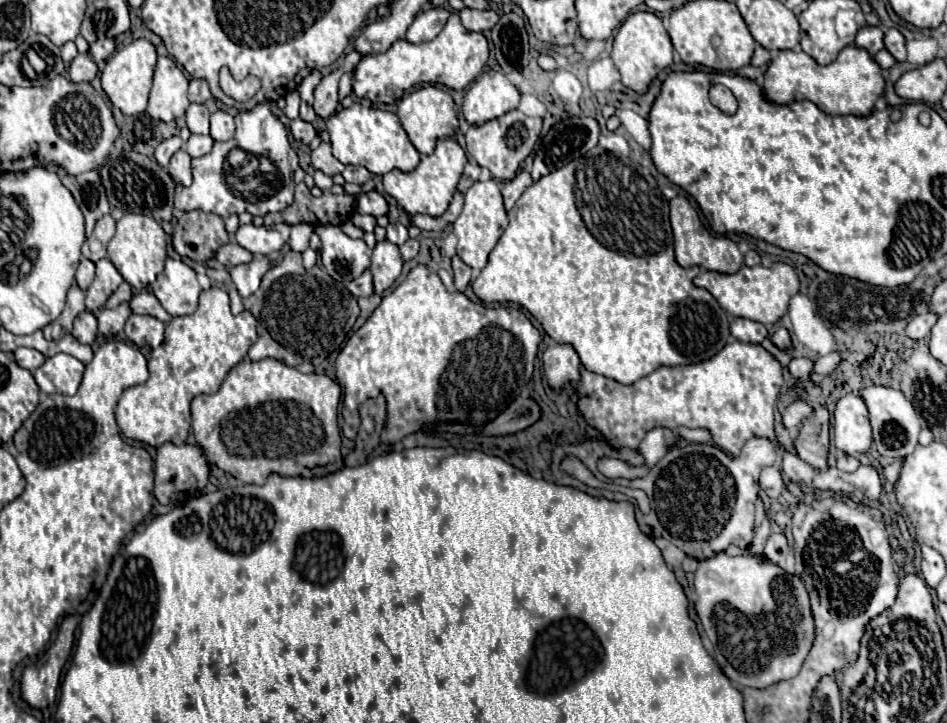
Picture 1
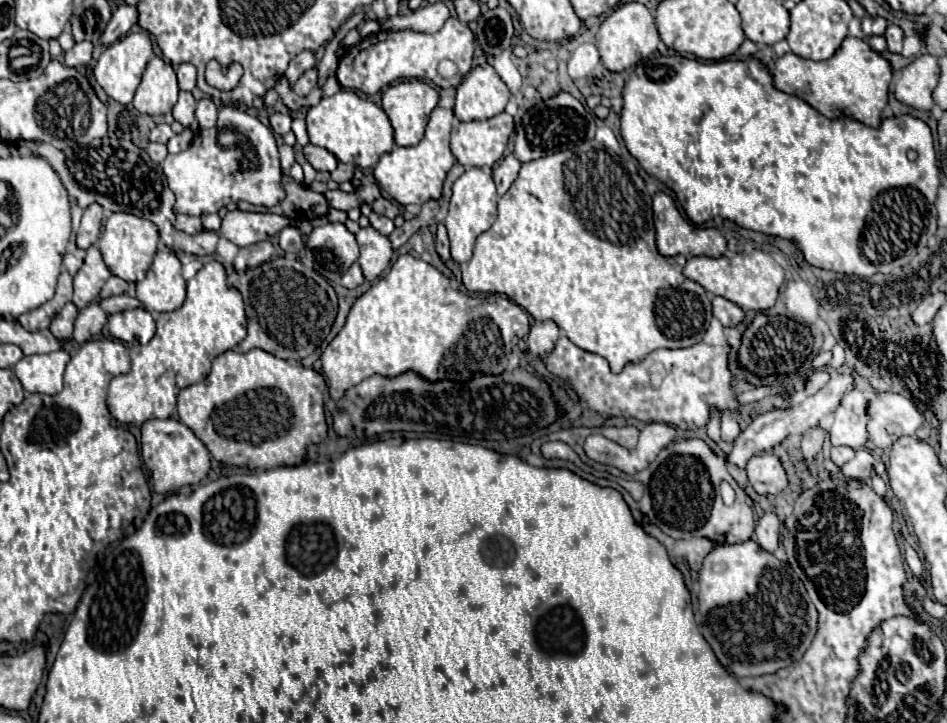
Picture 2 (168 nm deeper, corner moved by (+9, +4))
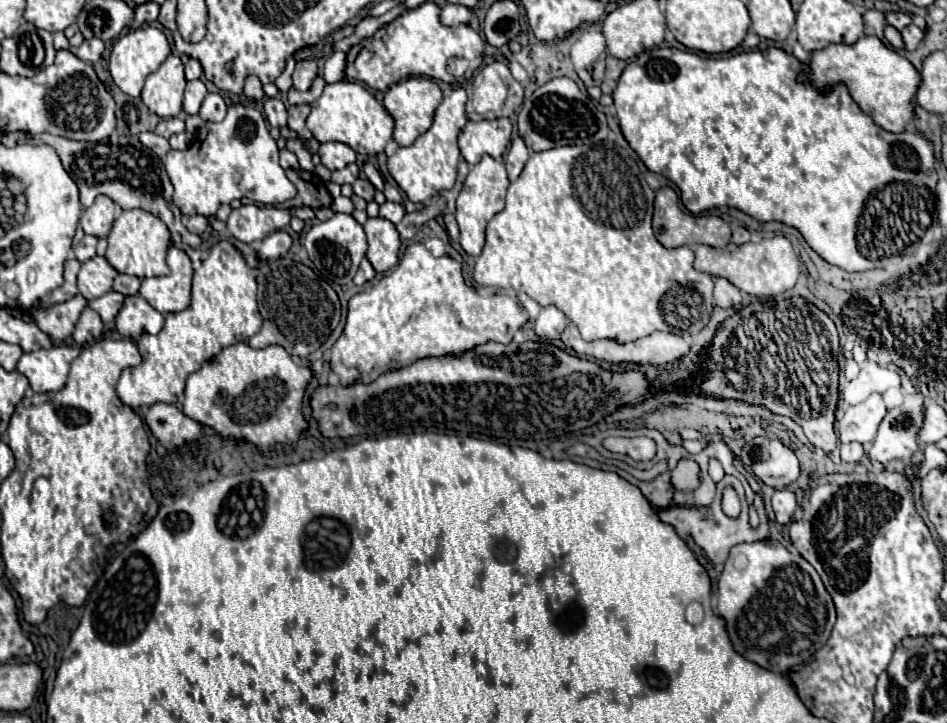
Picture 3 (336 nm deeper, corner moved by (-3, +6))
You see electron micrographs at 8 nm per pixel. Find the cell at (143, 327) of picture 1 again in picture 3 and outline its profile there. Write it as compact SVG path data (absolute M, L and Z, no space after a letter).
M128 296L124 308L116 316L116 330L132 340L138 340L144 332L158 334L162 324L164 316L154 310L142 296Z

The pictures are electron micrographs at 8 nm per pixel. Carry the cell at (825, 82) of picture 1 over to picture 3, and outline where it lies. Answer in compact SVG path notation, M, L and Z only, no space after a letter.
M862 36L856 44L832 44L824 50L810 54L808 64L808 82L822 94L832 90L838 84L846 84L854 102L868 114L872 120L888 130L902 132L912 120L912 96L918 90L920 76L916 68L900 54L890 50L876 36Z

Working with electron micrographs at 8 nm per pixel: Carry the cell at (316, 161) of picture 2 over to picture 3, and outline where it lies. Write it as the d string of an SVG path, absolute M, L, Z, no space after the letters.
M326 142L320 146L318 154L322 158L322 164L328 170L340 170L340 168L356 162L356 152L342 142Z

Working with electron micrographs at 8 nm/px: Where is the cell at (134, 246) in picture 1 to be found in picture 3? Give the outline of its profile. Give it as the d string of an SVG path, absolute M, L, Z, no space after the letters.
M132 208L132 210L124 210L114 220L114 226L108 234L108 250L104 256L122 274L150 278L150 276L168 274L168 264L166 264L166 250L168 248L170 248L168 226L160 218L156 218L154 214L140 210L140 208Z

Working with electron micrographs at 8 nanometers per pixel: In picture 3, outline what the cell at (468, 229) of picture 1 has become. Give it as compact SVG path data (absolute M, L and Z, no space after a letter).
M484 156L466 176L466 182L462 186L462 192L456 198L456 220L460 226L460 246L464 248L466 254L470 256L478 256L482 252L484 246L484 230L488 226L488 222L500 212L504 210L504 194L508 190L508 176L506 176L506 168L504 164L500 164L498 160Z

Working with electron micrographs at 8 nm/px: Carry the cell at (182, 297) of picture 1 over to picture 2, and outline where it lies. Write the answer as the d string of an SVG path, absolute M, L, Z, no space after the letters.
M158 250L146 278L136 284L136 298L148 312L172 312L186 296L182 264L170 250Z

